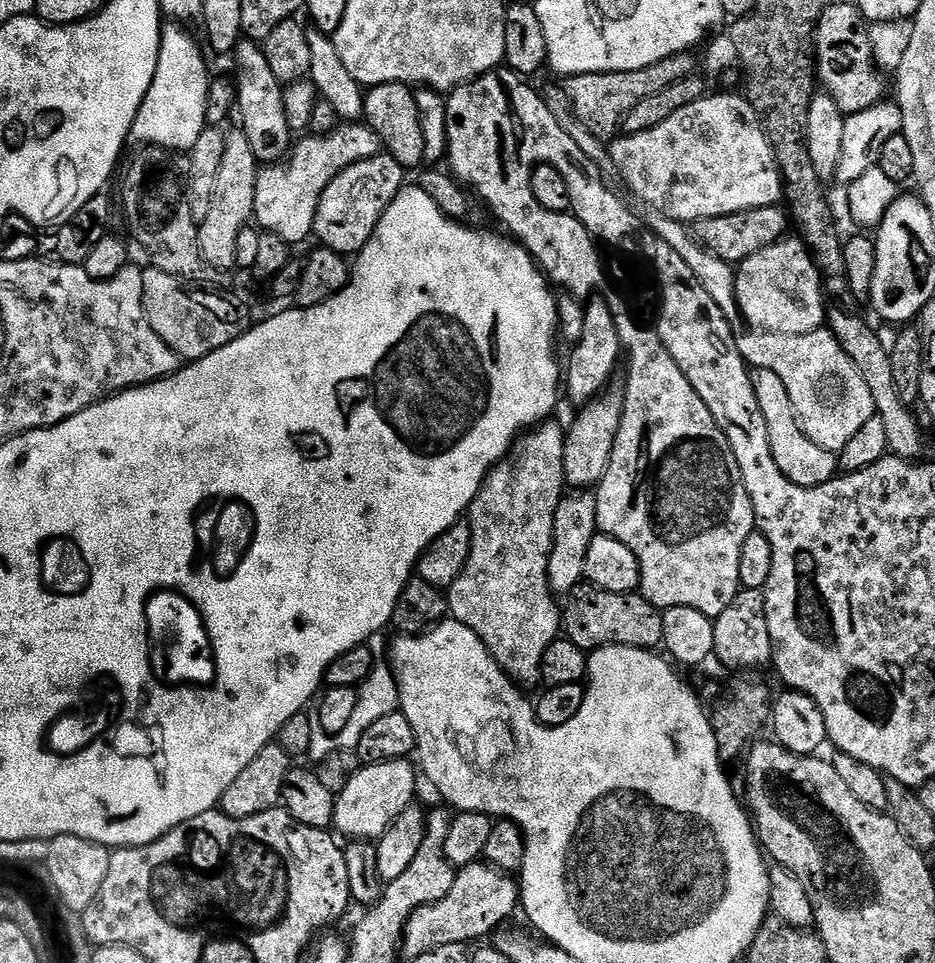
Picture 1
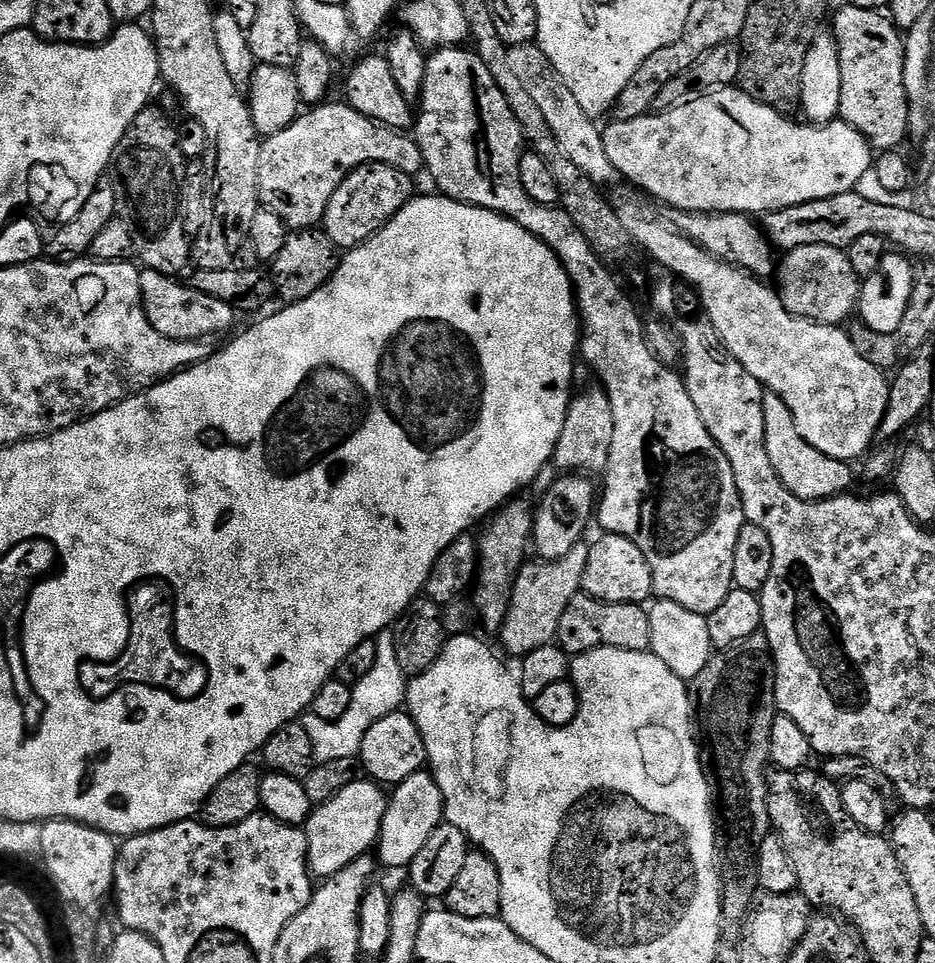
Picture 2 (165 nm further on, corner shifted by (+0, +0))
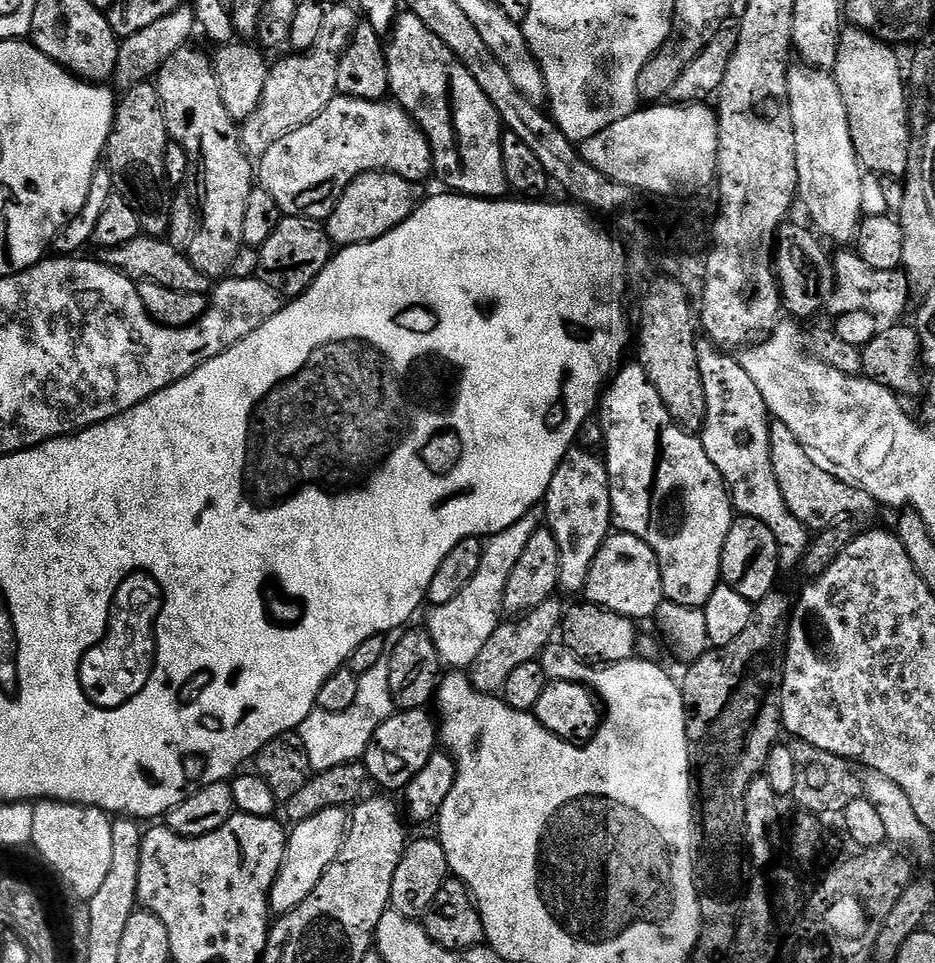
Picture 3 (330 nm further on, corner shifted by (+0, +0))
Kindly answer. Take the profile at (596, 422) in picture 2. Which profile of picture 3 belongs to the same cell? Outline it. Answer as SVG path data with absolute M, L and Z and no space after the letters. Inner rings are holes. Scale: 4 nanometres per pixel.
M573 446L562 458L542 501L547 527L551 528L560 550L559 591L583 593L590 566L613 531L610 478L603 455L595 456L588 446Z

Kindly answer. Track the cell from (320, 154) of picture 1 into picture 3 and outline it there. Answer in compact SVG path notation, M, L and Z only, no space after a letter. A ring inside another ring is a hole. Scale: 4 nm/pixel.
M337 95L336 99L330 102L330 106L326 106L326 110L322 110L322 114L318 114L318 118L314 118L310 122L306 122L306 126L286 134L286 138L278 138L278 142L274 142L274 146L270 146L270 150L266 150L266 154L259 157L258 160L259 187L265 188L274 197L274 202L278 202L281 213L284 216L305 216L311 220L319 220L321 222L327 221L329 214L331 214L338 202L338 198L342 198L346 186L350 186L350 182L354 182L354 178L358 178L364 172L397 172L402 178L413 182L424 182L420 180L433 175L432 147L426 138L426 134L421 130L419 124L412 120L411 114L395 102L389 102L387 99L359 100L358 98Z

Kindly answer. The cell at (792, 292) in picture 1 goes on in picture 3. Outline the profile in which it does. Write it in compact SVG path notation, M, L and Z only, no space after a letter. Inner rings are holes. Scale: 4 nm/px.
M840 250L840 253L835 253L832 270L836 276L836 285L832 290L832 296L829 298L826 308L830 313L833 312L833 317L850 316L857 312L871 312L877 318L883 318L885 321L892 322L900 316L908 308L908 300L910 301L910 293L908 291L908 283L904 277L903 271L897 270L874 270L874 266L866 266L866 262L862 262L862 258L856 255L852 250Z

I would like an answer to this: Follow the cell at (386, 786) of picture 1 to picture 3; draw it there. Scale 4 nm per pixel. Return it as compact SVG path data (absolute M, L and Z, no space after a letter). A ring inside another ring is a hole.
M343 808L322 810L322 814L314 814L314 818L306 818L291 825L288 832L288 845L284 851L284 861L278 870L278 878L272 887L270 908L273 913L292 912L322 882L322 874L338 858L338 850L342 850L342 842L348 835L350 816Z

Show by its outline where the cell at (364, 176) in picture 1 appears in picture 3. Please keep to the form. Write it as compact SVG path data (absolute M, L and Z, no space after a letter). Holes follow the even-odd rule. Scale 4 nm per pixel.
M364 172L338 198L334 210L329 214L326 227L328 237L337 249L369 244L382 238L390 230L394 230L410 214L414 214L417 204L425 199L423 187L413 181L402 178L397 172Z

